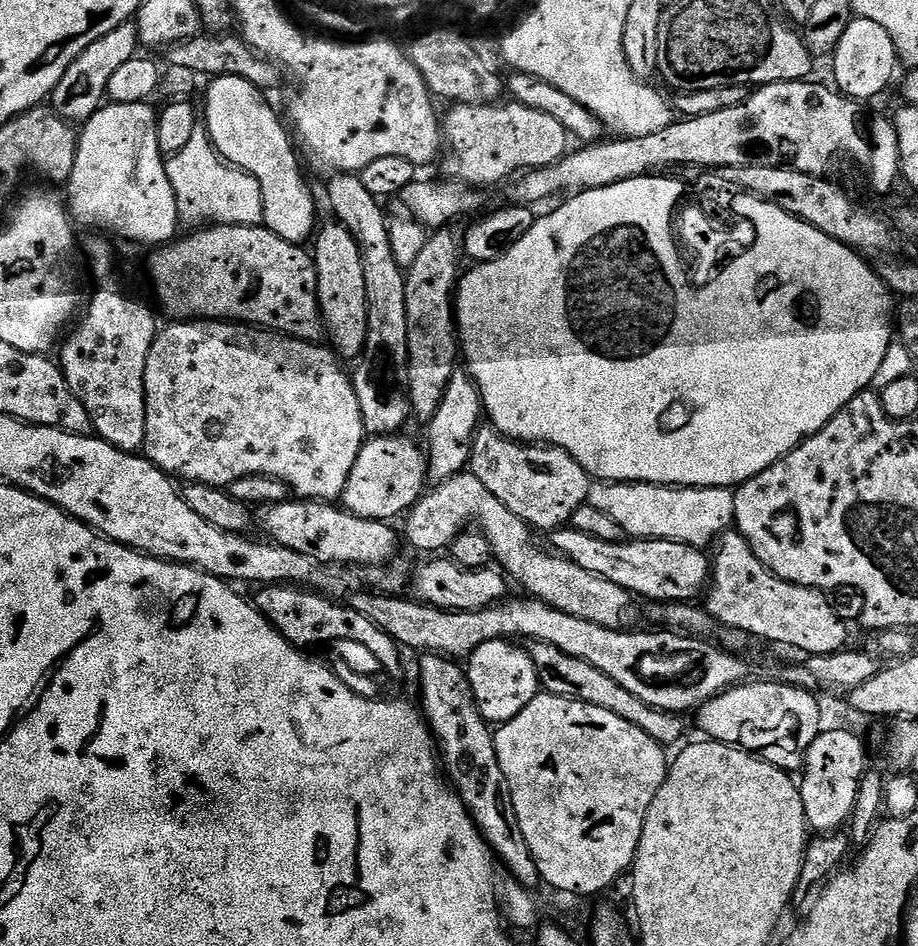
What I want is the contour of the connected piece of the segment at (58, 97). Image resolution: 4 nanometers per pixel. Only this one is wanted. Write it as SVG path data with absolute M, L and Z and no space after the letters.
M132 22L118 26L118 30L110 30L106 38L98 38L98 42L86 46L86 50L82 50L82 54L78 54L78 58L70 62L66 74L62 74L58 86L52 92L50 97L52 111L69 122L83 122L90 119L105 103L110 78L114 78L114 74L124 63L137 56L140 47L140 35L135 23Z

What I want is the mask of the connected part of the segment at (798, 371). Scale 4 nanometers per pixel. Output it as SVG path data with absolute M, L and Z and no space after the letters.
M649 174L633 180L623 180L605 188L595 188L589 192L577 191L575 194L569 195L567 197L569 200L565 204L558 205L553 212L548 212L545 216L537 215L530 230L526 230L526 234L522 234L522 238L518 238L518 242L514 242L514 246L510 246L510 250L506 250L506 254L502 254L502 258L491 260L485 264L476 264L469 272L467 269L463 273L456 293L458 340L462 345L463 359L464 356L468 359L467 371L471 372L473 380L480 387L480 397L484 403L487 419L492 419L489 420L491 427L495 428L501 436L506 436L509 440L517 442L541 444L566 450L586 469L589 476L600 482L663 484L682 488L735 489L750 478L762 474L762 470L774 466L774 462L778 462L786 454L790 454L790 450L794 450L803 440L807 440L814 433L823 430L826 422L830 422L830 418L834 418L834 414L841 412L858 393L865 391L875 381L878 366L882 366L882 358L886 358L886 350L894 343L894 304L892 308L894 296L880 279L877 269L871 268L867 264L869 261L861 253L847 248L826 234L822 234L822 230L814 230L814 226L786 214L786 210L765 200L756 199L754 219L756 219L756 224L760 224L760 244L756 244L756 252L752 252L752 256L744 256L744 260L740 260L740 264L733 265L729 272L722 277L722 281L715 284L713 288L708 288L706 294L694 294L688 288L684 288L683 277L676 274L676 252L672 252L672 240L668 240L668 208L672 208L672 200L676 200L676 196L680 196L680 187L683 184L685 184L683 179L674 178L671 180L668 174Z

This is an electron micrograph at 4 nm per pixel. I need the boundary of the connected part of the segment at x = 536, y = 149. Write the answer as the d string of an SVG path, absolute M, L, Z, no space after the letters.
M515 102L504 103L453 103L448 108L448 117L445 115L442 120L442 144L446 149L442 156L442 165L444 164L443 175L447 179L460 180L464 184L484 190L487 189L487 184L496 184L507 176L515 177L521 170L550 167L569 154L570 137L562 122L550 118L550 114L542 114L542 110L530 110L530 106L522 106Z

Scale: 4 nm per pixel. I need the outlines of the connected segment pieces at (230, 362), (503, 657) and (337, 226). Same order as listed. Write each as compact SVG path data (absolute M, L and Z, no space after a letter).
M189 320L172 322L169 325L169 328L161 327L157 331L156 340L150 346L150 354L146 358L146 438L142 452L147 460L168 473L169 477L181 476L181 481L193 484L213 484L216 488L224 488L243 476L273 476L297 497L306 500L339 501L346 490L346 478L350 478L350 470L354 470L354 461L358 459L366 439L362 410L358 406L358 394L352 385L352 376L344 373L344 368L340 365L341 357L331 347L320 348L324 346L316 342L293 340L291 336L239 322Z
M508 638L482 642L482 646L478 646L478 650L474 650L466 660L468 681L474 690L476 705L482 718L492 726L510 722L522 714L522 710L526 710L526 706L530 706L542 691L540 672L532 656L527 647L519 648L516 644L519 643Z
M331 222L315 233L316 293L320 299L320 315L327 339L341 357L359 357L368 333L366 274L362 274L362 254L354 234L339 222Z

